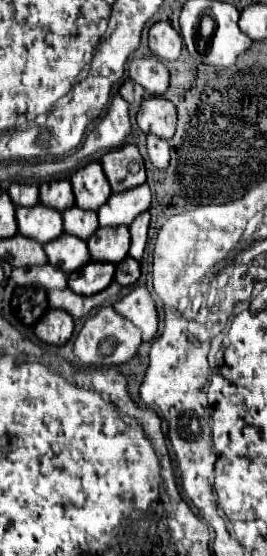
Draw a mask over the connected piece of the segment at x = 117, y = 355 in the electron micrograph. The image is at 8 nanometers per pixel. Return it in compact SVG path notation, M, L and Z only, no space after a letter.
M112 305L100 307L92 317L86 319L82 331L76 337L76 343L74 343L76 365L102 367L102 365L126 363L138 351L140 343L142 343L142 333L140 333L140 329L136 329L136 325L132 325L132 321L128 321L126 317L116 313Z

